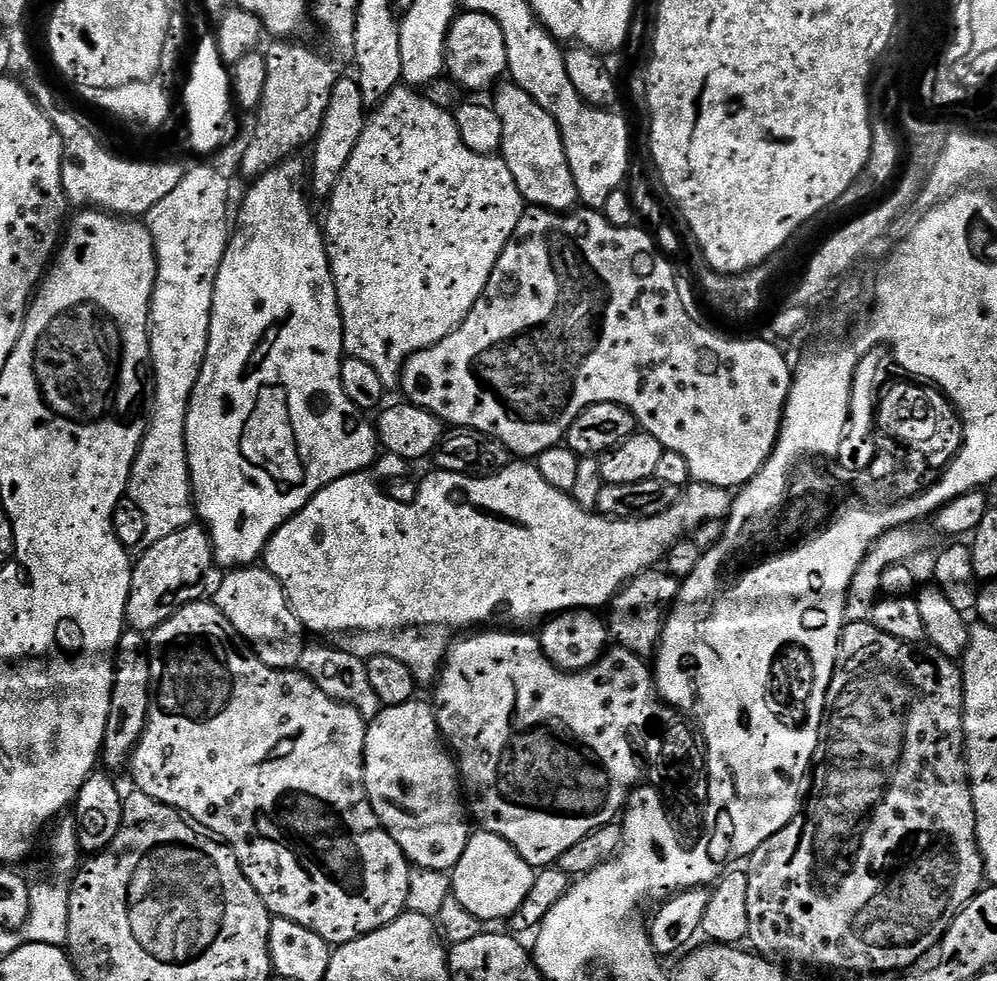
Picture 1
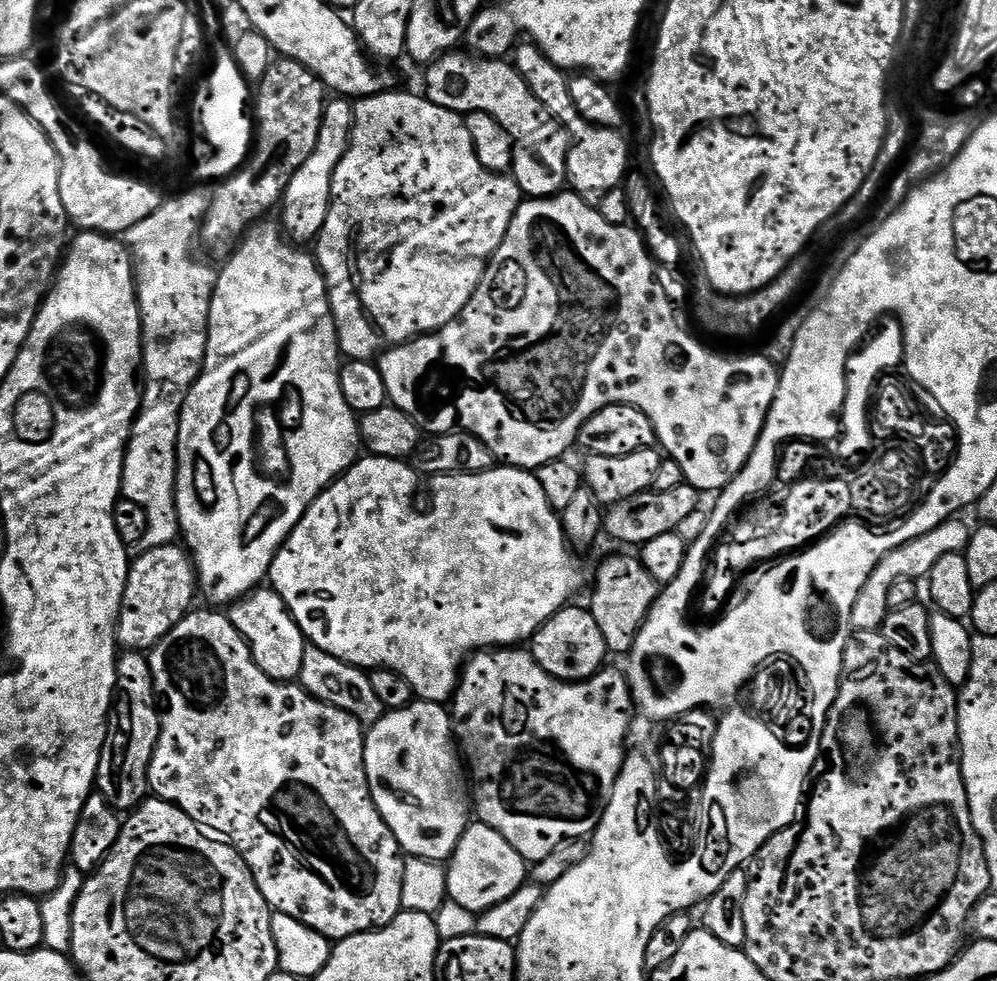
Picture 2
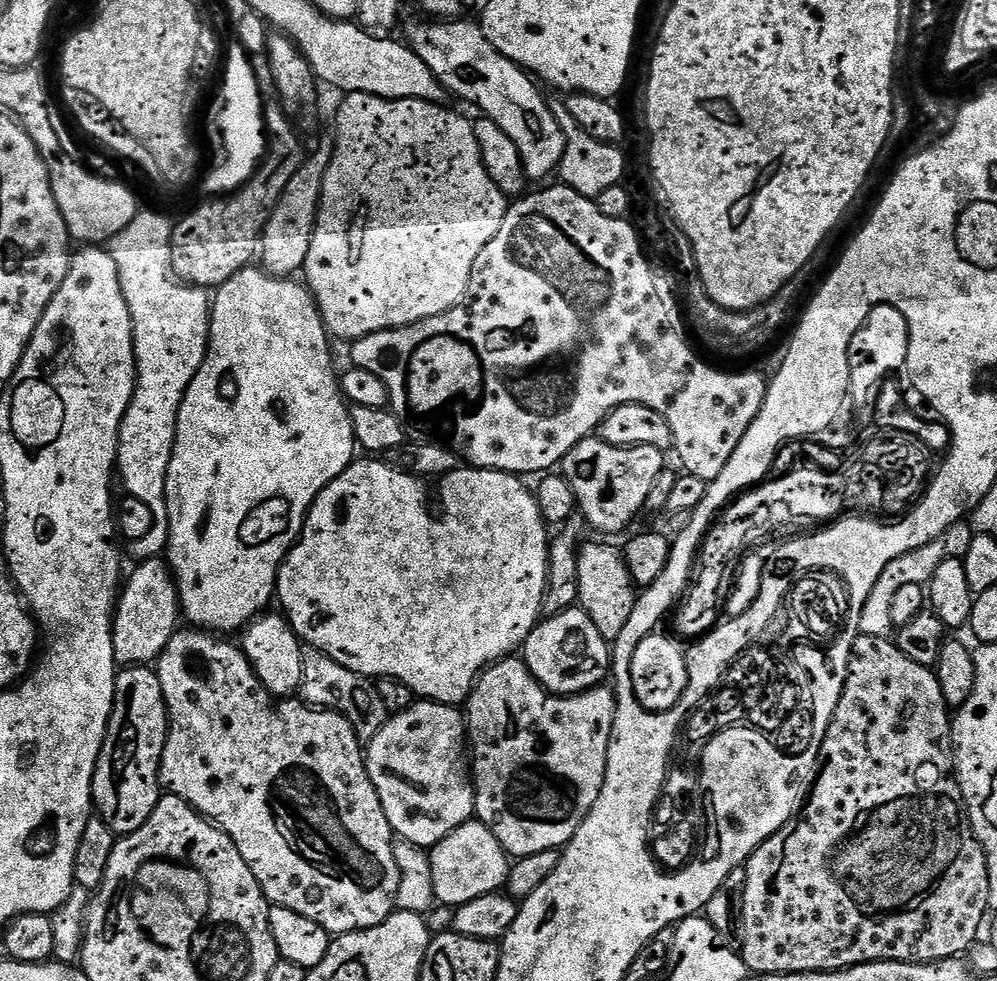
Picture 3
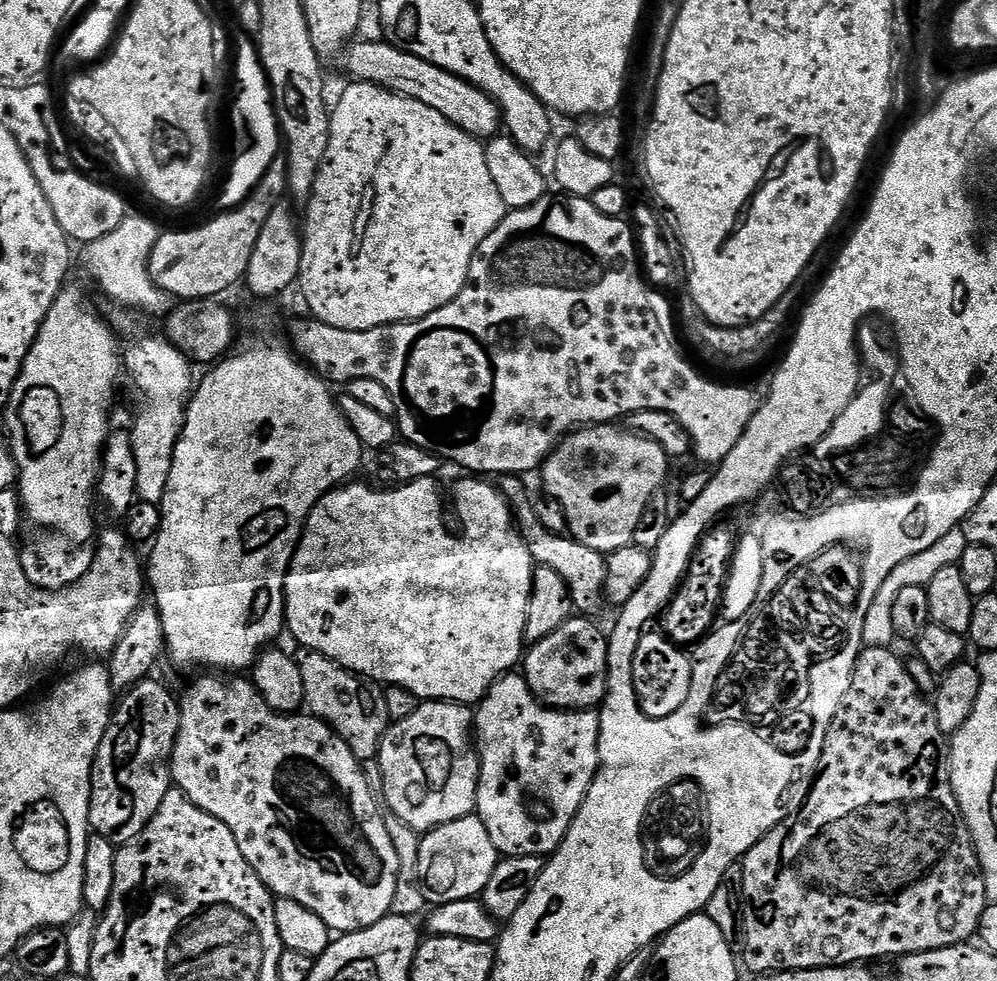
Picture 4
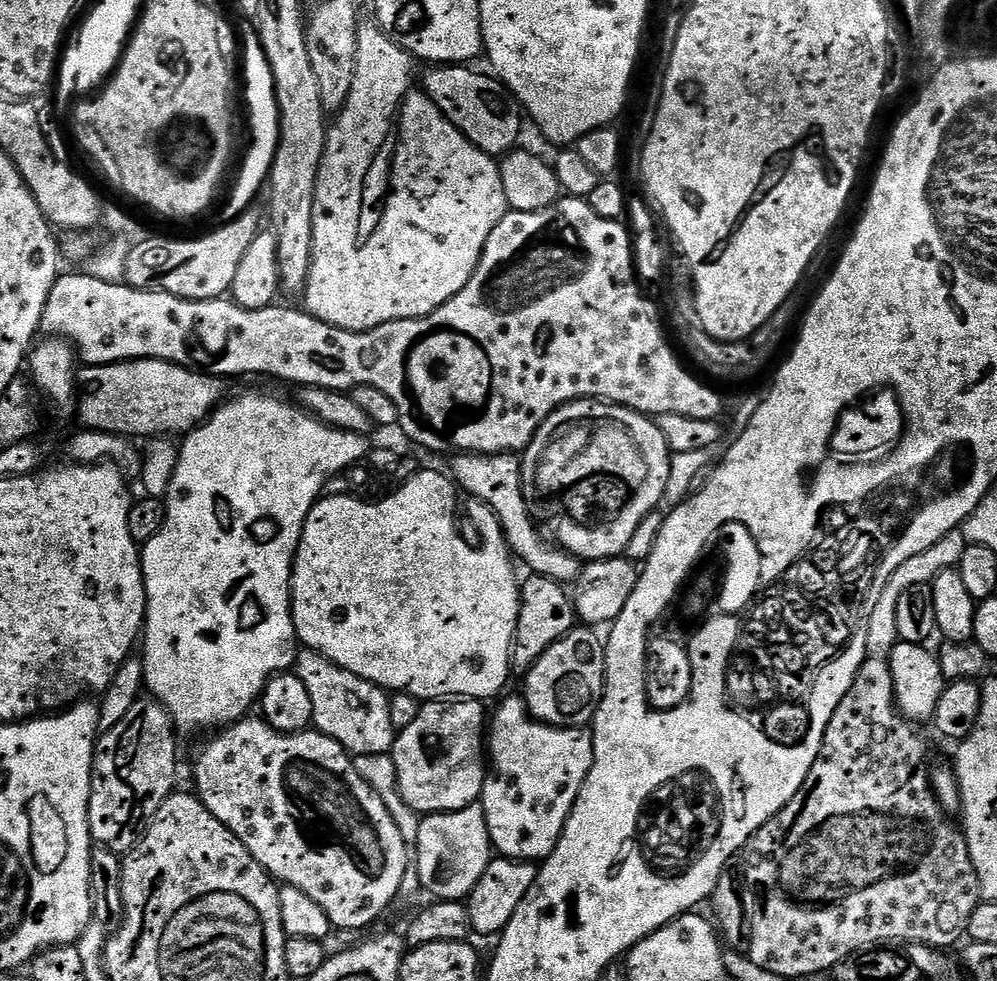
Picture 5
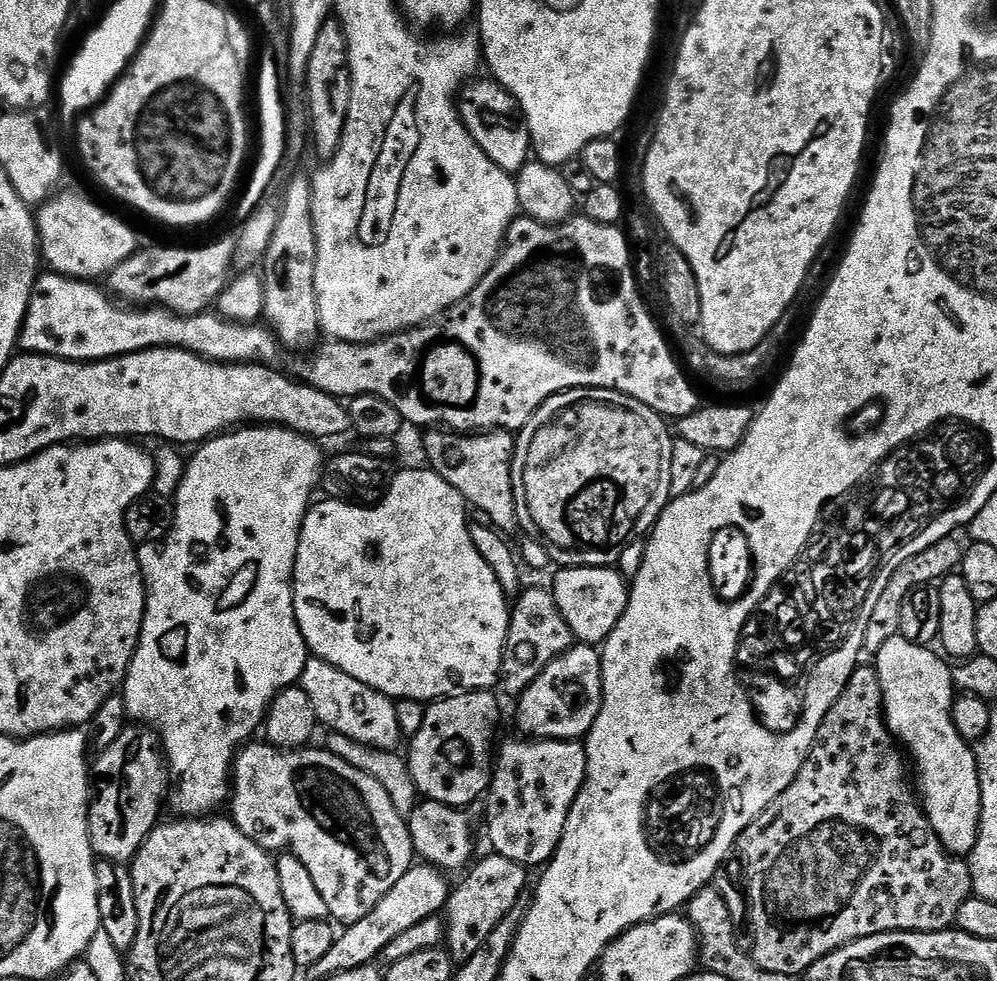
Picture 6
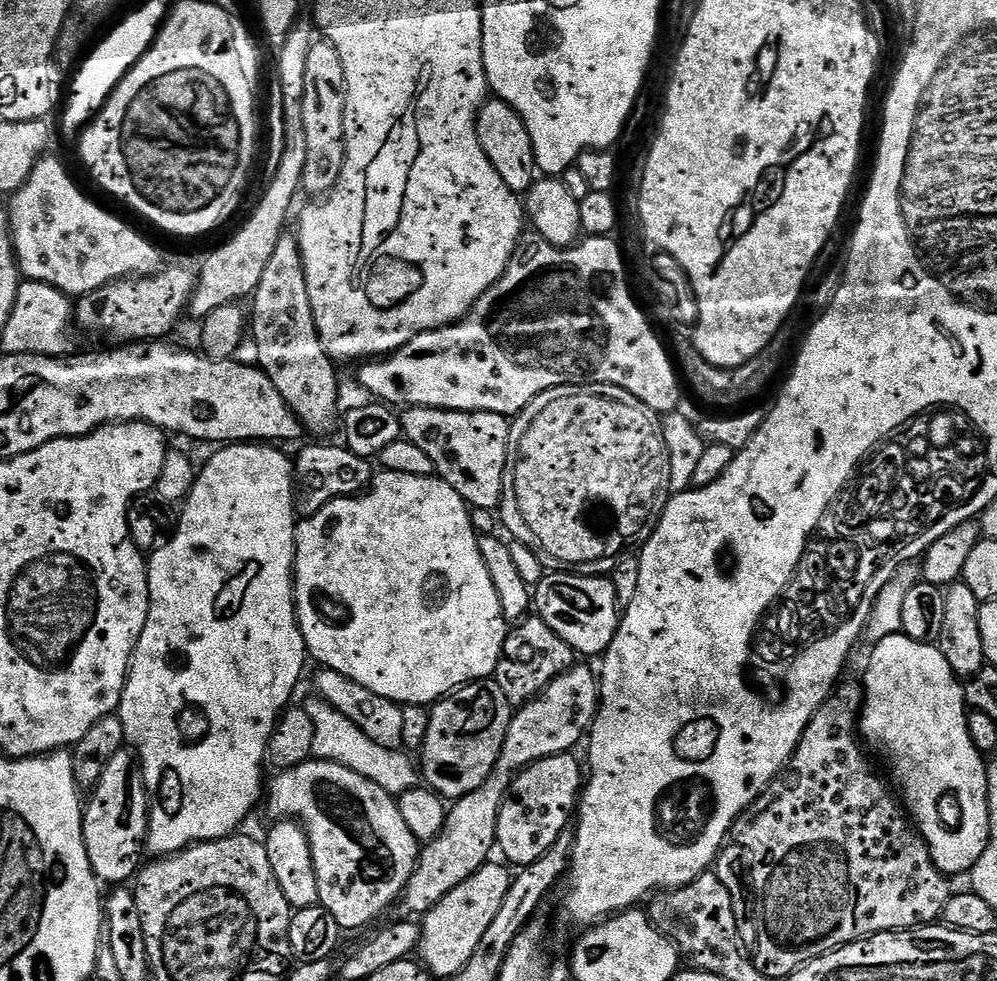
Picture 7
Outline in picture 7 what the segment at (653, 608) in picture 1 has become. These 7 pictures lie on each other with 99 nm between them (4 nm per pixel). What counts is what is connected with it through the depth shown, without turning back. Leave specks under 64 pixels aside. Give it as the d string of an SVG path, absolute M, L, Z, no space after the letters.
M404 408L400 416L403 439L430 454L436 476L444 480L472 508L501 507L509 471L508 443L513 425L509 417L493 412L455 412L441 408Z

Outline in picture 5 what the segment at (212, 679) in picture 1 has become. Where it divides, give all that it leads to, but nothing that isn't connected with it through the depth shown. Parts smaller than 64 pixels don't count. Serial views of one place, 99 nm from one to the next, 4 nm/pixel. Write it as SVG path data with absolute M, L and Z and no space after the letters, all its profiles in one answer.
M245 718L237 720L235 724L228 725L227 728L217 731L216 736L200 752L200 757L196 760L196 788L195 795L200 801L250 850L250 854L267 871L273 880L284 886L291 886L310 894L318 906L326 914L326 918L331 922L333 929L340 928L364 928L367 924L372 924L400 894L402 878L406 874L406 866L410 863L410 845L404 841L398 826L394 826L394 818L390 818L390 810L382 802L382 798L362 778L358 778L358 770L354 770L352 765L353 757L334 738L323 736L321 732L315 730L305 730L302 732L282 733L274 730L263 718Z

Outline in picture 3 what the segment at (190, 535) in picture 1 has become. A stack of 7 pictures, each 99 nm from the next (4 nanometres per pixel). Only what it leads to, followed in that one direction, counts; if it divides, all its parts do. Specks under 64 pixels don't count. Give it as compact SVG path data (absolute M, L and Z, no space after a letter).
M144 558L132 573L127 573L118 596L118 603L112 618L112 641L114 642L114 658L120 666L148 666L159 661L160 655L166 650L170 638L178 630L176 623L181 623L182 609L180 593L176 590L176 582L172 569L160 558Z

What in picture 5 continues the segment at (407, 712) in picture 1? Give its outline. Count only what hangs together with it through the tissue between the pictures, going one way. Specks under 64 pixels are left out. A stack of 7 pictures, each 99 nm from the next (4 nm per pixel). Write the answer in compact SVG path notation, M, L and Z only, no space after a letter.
M445 698L425 703L418 718L398 733L391 750L398 770L398 786L406 806L415 812L457 812L477 803L486 775L485 705L467 698Z

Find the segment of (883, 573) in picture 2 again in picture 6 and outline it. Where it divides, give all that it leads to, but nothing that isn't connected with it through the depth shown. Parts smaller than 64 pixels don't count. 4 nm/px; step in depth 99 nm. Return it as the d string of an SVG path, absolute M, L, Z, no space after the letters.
M950 535L942 542L934 542L934 546L914 554L914 558L906 558L906 562L902 562L902 566L891 575L890 582L887 583L886 590L880 595L879 601L871 613L870 622L867 623L866 638L862 638L862 653L865 657L874 658L878 654L878 650L882 650L882 646L886 646L886 642L890 642L890 638L900 635L902 604L912 590L939 582L945 576L955 573L959 569L960 560L964 556L964 548L956 539L955 535Z

